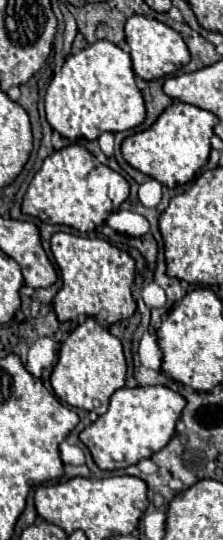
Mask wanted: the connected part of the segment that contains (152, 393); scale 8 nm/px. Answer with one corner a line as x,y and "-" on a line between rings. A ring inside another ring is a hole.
165,386
119,388
109,402
109,410
87,426
79,438
89,448
101,470
119,470
157,454
173,436
175,424
185,408
185,398

